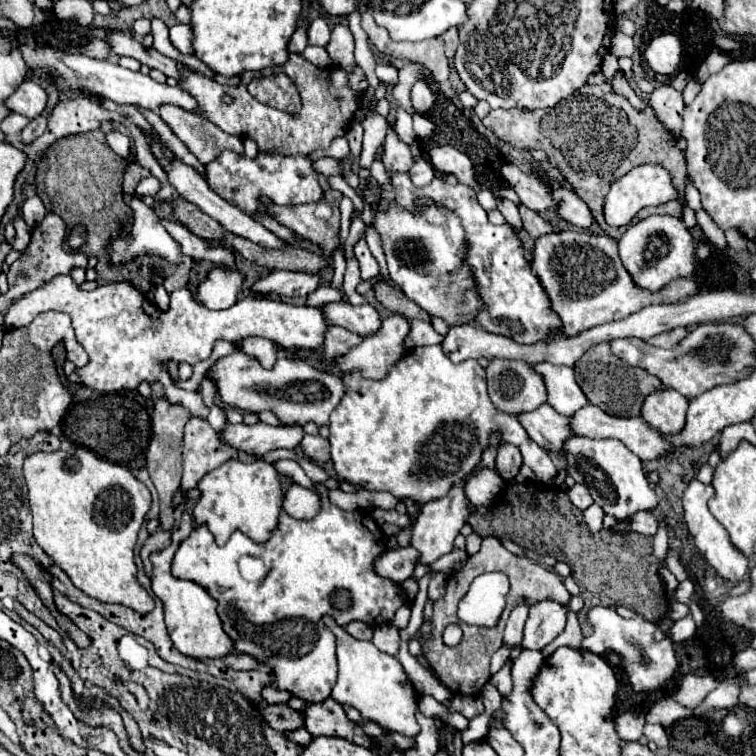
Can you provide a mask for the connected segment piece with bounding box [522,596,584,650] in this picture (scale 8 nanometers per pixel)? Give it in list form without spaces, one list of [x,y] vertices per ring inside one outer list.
[[[572,596],[568,608],[564,608],[552,600],[536,602],[528,612],[522,650],[542,650],[564,630],[566,610],[580,612],[582,606],[584,606],[584,602],[580,596]]]

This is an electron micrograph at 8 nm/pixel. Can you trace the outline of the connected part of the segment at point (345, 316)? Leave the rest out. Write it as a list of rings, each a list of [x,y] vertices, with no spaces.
[[[332,302],[332,304],[326,304],[324,310],[330,324],[342,326],[354,334],[360,334],[362,338],[376,334],[376,330],[380,330],[382,326],[380,314],[370,304],[352,306],[348,302]]]

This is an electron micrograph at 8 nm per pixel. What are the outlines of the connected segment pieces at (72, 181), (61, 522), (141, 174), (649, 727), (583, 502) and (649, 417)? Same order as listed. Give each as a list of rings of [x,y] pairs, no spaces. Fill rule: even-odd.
[[[102,122],[100,130],[92,130],[88,134],[76,134],[76,136],[68,136],[68,138],[60,138],[60,142],[54,142],[46,154],[40,158],[38,166],[36,166],[36,194],[38,188],[42,188],[42,194],[48,198],[50,210],[54,214],[58,214],[60,218],[64,218],[66,226],[74,226],[74,224],[86,224],[88,226],[88,244],[90,248],[98,248],[98,250],[84,250],[86,256],[96,256],[96,258],[106,258],[106,244],[110,238],[116,236],[116,220],[124,218],[124,200],[122,200],[122,176],[126,170],[126,160],[120,158],[104,140],[104,134],[114,130],[114,128],[124,128],[118,126],[116,122]]]
[[[74,446],[64,452],[38,452],[24,460],[24,482],[34,518],[34,540],[60,566],[72,584],[108,604],[150,612],[154,600],[136,582],[134,546],[140,524],[150,510],[148,488],[120,464],[100,460],[94,452]]]
[[[128,162],[128,170],[126,170],[126,176],[124,176],[124,192],[126,194],[132,194],[134,188],[138,186],[138,182],[142,178],[146,178],[150,172],[146,168],[142,168],[138,162]]]
[[[644,724],[644,736],[652,742],[658,744],[658,748],[662,746],[668,746],[668,738],[666,738],[666,732],[662,726],[654,726],[654,724]]]
[[[574,484],[574,486],[568,490],[568,496],[570,496],[570,502],[572,502],[576,508],[580,508],[580,510],[586,510],[586,508],[594,502],[592,496],[590,496],[590,492],[588,492],[588,488],[582,486],[582,484]]]
[[[664,388],[644,398],[644,406],[640,414],[652,428],[664,434],[676,434],[684,428],[686,408],[688,408],[688,400],[680,392]]]

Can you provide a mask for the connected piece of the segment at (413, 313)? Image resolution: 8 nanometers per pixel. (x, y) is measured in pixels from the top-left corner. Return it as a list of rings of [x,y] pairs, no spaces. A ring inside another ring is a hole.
[[[378,276],[376,280],[372,280],[372,284],[374,284],[374,292],[376,292],[378,302],[380,302],[384,308],[388,308],[390,312],[402,314],[402,316],[406,316],[408,320],[420,318],[420,320],[430,322],[430,316],[428,316],[426,310],[422,310],[420,306],[416,306],[412,300],[404,298],[404,294],[402,294],[400,290],[388,286],[388,284],[384,282],[384,278]]]

